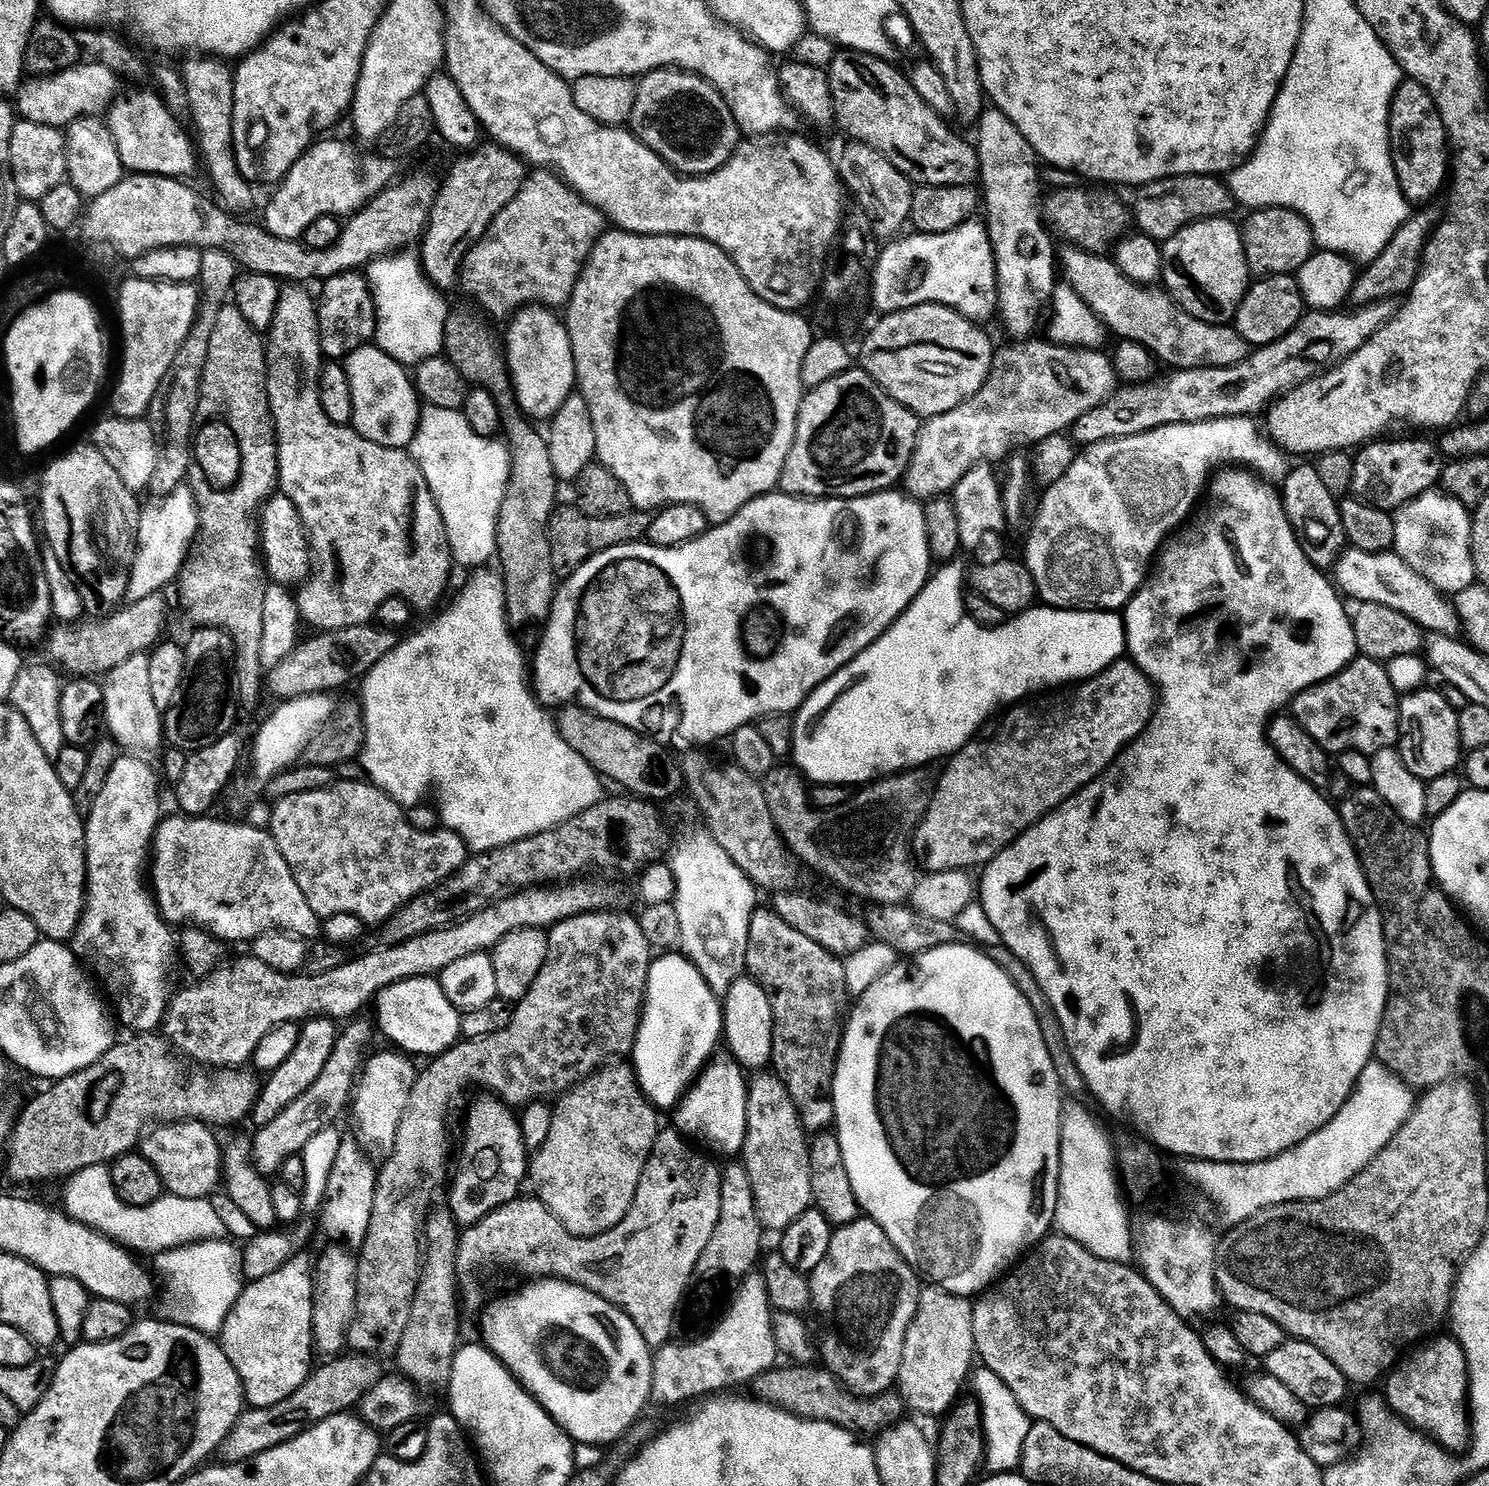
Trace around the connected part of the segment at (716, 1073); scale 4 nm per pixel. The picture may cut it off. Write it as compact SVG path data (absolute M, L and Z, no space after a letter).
M713 1059L700 1073L696 1083L684 1093L684 1099L674 1112L674 1124L693 1141L705 1140L728 1152L739 1153L744 1146L744 1136L748 1133L748 1080L740 1069L743 1067L735 1059L720 1059Z

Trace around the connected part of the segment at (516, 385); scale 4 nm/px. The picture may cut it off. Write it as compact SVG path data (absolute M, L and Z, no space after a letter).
M524 306L511 317L512 325L508 328L508 344L506 340L506 359L508 370L512 377L512 388L516 392L516 401L524 415L533 421L551 421L557 410L566 402L566 398L573 395L577 387L576 363L572 353L572 343L568 337L568 326L563 319L555 316L555 311L543 306Z

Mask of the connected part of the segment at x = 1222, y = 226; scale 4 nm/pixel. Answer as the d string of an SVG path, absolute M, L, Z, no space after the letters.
M1217 218L1214 220L1200 220L1197 224L1186 226L1174 238L1163 241L1162 255L1164 267L1162 269L1162 284L1176 305L1186 314L1198 318L1207 324L1231 325L1236 319L1236 311L1242 298L1250 287L1250 273L1248 262L1243 258L1235 260L1224 253L1224 248L1243 249L1244 234L1239 223L1235 224L1232 218Z

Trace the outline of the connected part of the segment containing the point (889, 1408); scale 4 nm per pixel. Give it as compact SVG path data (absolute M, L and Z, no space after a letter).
M778 1366L768 1372L764 1372L758 1379L752 1383L752 1390L761 1401L774 1404L776 1407L786 1410L790 1414L800 1416L803 1420L821 1420L830 1422L839 1428L845 1428L847 1432L855 1432L864 1438L876 1438L880 1433L892 1427L893 1424L899 1424L905 1419L906 1405L900 1397L899 1391L889 1390L878 1394L877 1396L858 1396L855 1392L845 1386L844 1383L836 1377L833 1372L829 1372L823 1366L788 1366L783 1368Z

